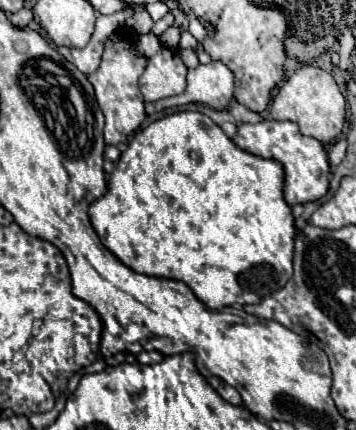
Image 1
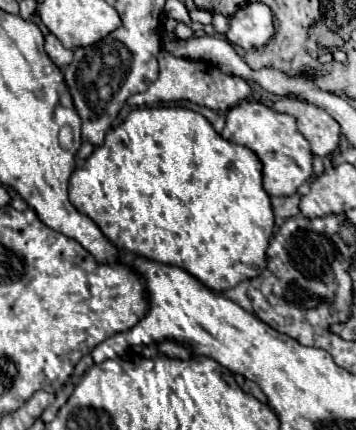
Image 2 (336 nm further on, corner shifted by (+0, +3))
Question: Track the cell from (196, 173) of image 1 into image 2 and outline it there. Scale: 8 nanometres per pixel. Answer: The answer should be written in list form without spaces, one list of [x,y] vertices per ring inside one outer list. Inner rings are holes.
[[[144,107],[144,109],[134,109],[118,127],[114,127],[114,129],[110,129],[106,133],[104,143],[98,145],[92,151],[92,155],[86,159],[86,163],[72,173],[68,189],[70,189],[72,205],[80,213],[88,215],[112,245],[116,245],[118,249],[136,253],[140,257],[152,259],[152,261],[160,261],[160,263],[166,263],[166,265],[176,265],[176,267],[188,271],[190,275],[194,275],[208,289],[222,291],[222,289],[234,287],[242,279],[252,279],[258,273],[262,273],[262,269],[266,269],[266,245],[268,245],[268,239],[270,239],[272,227],[274,227],[274,213],[272,213],[270,197],[262,189],[262,163],[258,161],[258,157],[254,157],[254,153],[250,149],[222,139],[214,131],[214,127],[196,111],[182,109],[182,107]]]

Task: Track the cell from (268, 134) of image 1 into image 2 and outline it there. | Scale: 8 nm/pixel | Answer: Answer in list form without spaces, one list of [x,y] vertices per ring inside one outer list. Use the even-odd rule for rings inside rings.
[[[246,101],[234,105],[226,115],[226,127],[222,137],[244,145],[256,153],[262,163],[262,183],[268,195],[272,197],[288,197],[294,195],[296,189],[312,177],[312,151],[304,135],[296,129],[296,119],[292,115],[276,113],[274,109],[258,103]]]

